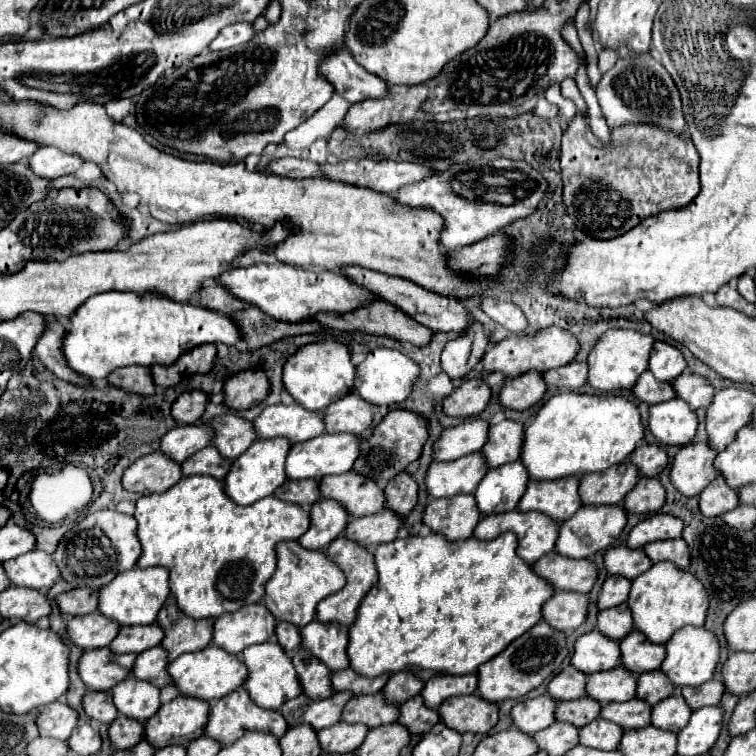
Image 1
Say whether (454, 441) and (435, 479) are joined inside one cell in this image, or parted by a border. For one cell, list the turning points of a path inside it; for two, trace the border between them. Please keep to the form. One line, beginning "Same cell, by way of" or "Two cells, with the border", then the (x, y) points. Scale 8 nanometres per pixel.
Two cells, with the border (435, 461), (451, 462), (452, 460), (458, 460), (458, 458), (462, 458), (462, 456), (467, 456), (468, 454), (473, 454), (474, 452), (481, 451)

